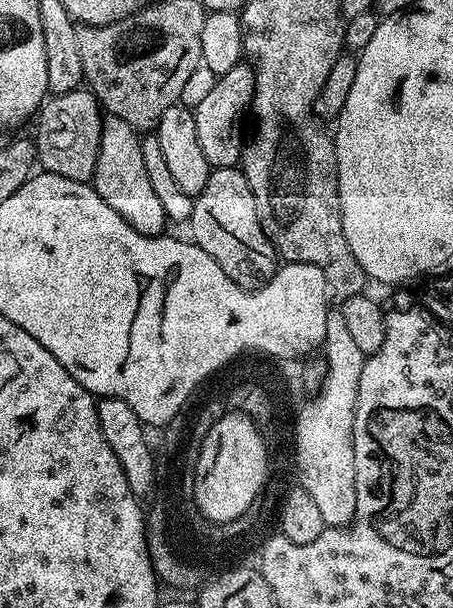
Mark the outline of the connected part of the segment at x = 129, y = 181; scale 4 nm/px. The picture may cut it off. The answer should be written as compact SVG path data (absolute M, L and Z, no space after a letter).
M112 115L106 116L101 122L101 142L99 143L99 159L95 163L95 175L91 182L93 190L127 223L131 223L142 233L161 235L166 232L167 218L163 211L163 203L155 195L151 187L151 178L143 163L141 137L138 130L127 123L127 119L119 119Z

